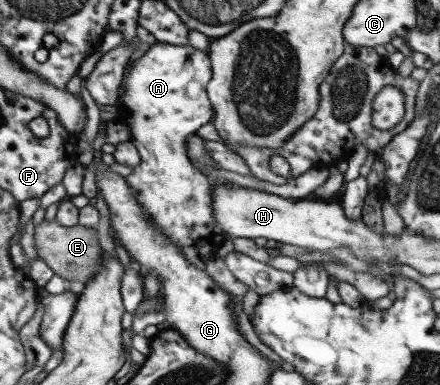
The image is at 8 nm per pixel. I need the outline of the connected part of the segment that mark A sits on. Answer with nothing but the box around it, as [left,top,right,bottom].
[112,42,228,268]

